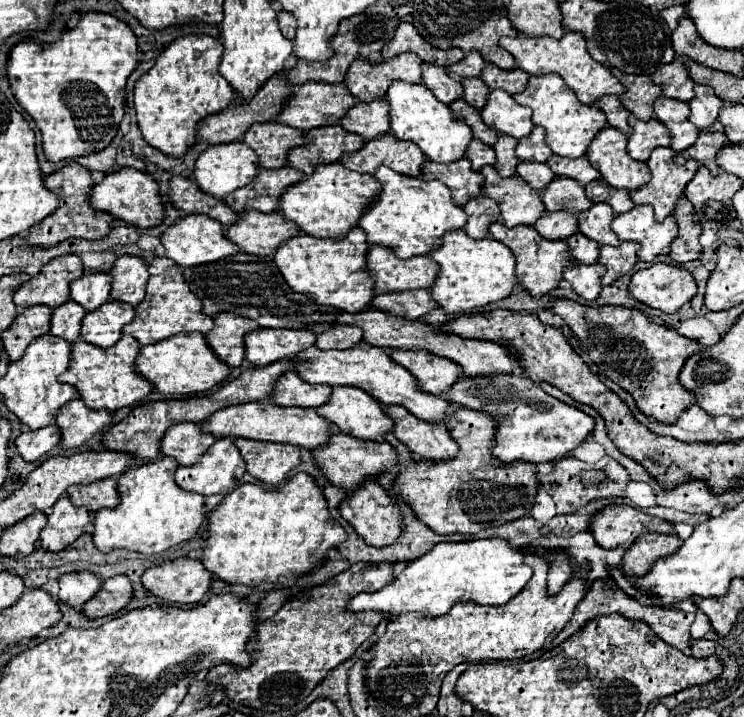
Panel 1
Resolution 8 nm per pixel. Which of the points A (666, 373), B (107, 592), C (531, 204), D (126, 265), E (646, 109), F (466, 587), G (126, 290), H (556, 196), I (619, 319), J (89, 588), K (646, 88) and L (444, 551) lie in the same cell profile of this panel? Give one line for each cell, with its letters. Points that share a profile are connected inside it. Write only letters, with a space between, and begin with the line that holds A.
A I
B
C
D G
E K
F L
H
J

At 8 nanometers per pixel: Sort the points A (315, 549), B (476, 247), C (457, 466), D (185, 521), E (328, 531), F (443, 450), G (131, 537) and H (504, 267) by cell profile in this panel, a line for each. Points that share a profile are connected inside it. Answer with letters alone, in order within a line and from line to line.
A E
B H
C
D G
F

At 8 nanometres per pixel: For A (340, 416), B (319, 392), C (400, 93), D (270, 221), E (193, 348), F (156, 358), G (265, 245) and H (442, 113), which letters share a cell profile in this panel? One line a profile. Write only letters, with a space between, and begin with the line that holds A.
A
B
C H
D G
E F

